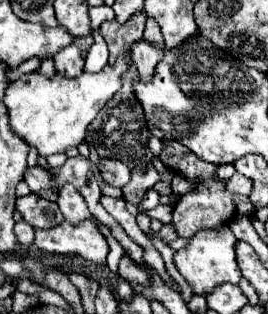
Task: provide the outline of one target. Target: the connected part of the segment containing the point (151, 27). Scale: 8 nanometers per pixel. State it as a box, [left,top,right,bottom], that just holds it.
[143,17,165,47]

